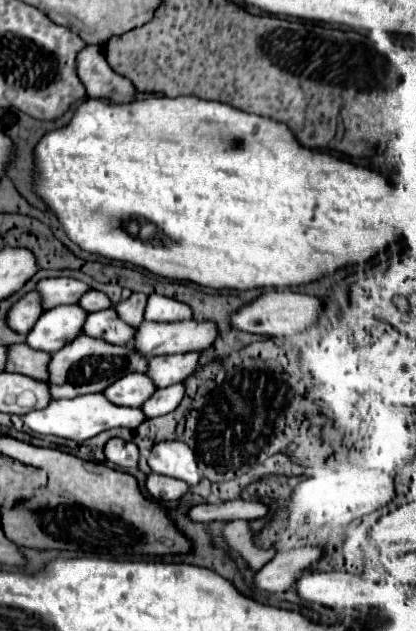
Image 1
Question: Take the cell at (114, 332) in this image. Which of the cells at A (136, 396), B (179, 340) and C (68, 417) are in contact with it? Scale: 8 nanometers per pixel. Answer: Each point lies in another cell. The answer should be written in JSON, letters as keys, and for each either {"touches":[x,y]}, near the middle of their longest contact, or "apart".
{"A":"apart","B":{"touches":[133,335]},"C":"apart"}

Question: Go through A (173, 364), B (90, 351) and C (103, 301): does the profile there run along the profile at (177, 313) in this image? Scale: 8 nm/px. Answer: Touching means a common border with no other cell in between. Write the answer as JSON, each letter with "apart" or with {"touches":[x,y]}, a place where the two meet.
{"A":"apart","B":"apart","C":"apart"}

